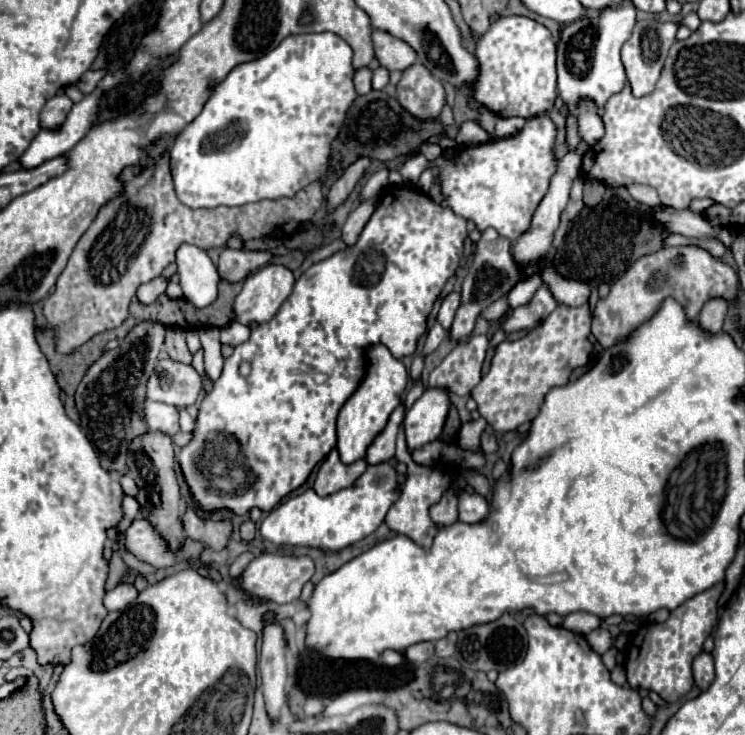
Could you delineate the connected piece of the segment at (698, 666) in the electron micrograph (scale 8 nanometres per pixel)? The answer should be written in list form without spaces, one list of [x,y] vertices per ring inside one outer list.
[[[701,653],[693,661],[693,679],[695,685],[701,691],[707,691],[715,679],[715,669],[713,669],[713,657],[709,653]]]

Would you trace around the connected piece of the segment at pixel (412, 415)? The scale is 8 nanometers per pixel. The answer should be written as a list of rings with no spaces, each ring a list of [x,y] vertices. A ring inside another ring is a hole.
[[[425,389],[425,393],[407,411],[403,427],[409,451],[435,441],[441,435],[449,411],[449,397],[445,389]]]

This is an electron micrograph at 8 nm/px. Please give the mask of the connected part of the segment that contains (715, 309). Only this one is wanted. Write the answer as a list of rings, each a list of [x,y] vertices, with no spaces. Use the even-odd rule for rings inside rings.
[[[711,299],[711,301],[707,301],[705,307],[701,309],[701,315],[699,315],[701,331],[713,333],[713,335],[721,333],[727,309],[729,309],[729,305],[727,305],[725,299]]]

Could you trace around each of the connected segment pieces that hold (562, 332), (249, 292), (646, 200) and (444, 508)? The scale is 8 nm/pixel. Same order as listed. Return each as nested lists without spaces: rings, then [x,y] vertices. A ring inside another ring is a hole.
[[[557,305],[557,309],[523,339],[501,341],[495,347],[489,373],[471,391],[471,397],[477,401],[477,409],[487,419],[489,427],[497,433],[507,433],[535,419],[547,391],[551,387],[567,385],[571,371],[575,367],[583,367],[589,363],[593,353],[589,335],[591,335],[589,305],[581,307]]]
[[[265,265],[249,275],[233,303],[237,321],[249,325],[251,321],[265,323],[267,319],[273,319],[283,301],[291,295],[293,285],[295,277],[283,265]]]
[[[631,185],[631,187],[627,187],[627,191],[629,191],[629,195],[631,195],[635,201],[639,201],[639,203],[643,203],[643,205],[647,205],[647,207],[661,205],[661,203],[659,203],[659,197],[657,197],[657,191],[651,189],[651,187],[647,187],[647,185]]]
[[[449,491],[443,495],[443,499],[431,507],[431,519],[439,525],[439,527],[449,527],[451,523],[455,523],[459,519],[457,513],[457,499],[455,493]]]

